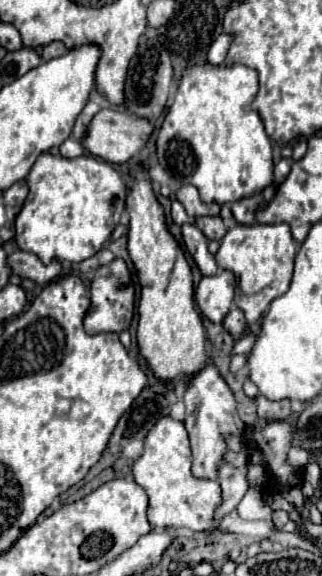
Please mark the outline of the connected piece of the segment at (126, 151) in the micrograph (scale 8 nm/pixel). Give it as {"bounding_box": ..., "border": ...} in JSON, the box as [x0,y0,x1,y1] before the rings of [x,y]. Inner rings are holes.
{"bounding_box":[82,109,154,163],"border":[[[104,109],[104,111],[94,115],[82,145],[94,157],[100,157],[100,159],[110,161],[110,163],[126,163],[144,147],[146,139],[152,133],[154,133],[154,123],[152,121],[148,121],[144,117],[138,117],[138,115],[128,115],[126,111],[120,111],[120,109],[114,109],[114,111]]]}

